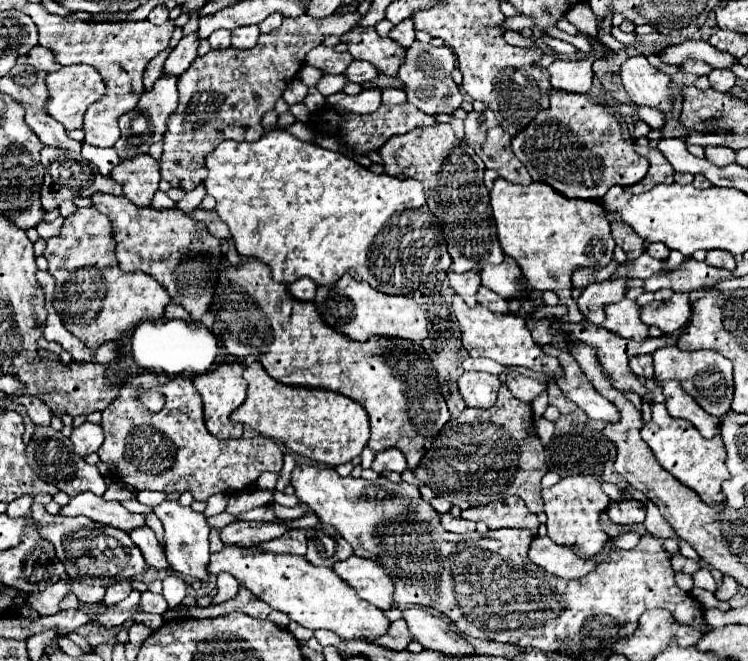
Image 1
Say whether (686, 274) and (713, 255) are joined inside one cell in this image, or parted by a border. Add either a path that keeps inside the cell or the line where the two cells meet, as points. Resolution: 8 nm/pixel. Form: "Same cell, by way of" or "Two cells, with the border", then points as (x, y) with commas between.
Two cells, with the border (706, 261), (706, 264), (709, 264), (710, 266), (725, 268), (734, 271)

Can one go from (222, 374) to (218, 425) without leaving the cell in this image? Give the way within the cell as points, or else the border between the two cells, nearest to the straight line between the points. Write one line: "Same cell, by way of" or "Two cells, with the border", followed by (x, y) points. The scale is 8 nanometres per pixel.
Same cell, by way of (228, 380), (217, 413), (216, 421)

